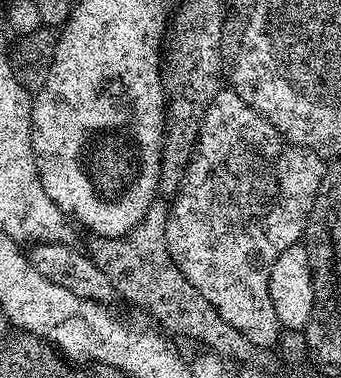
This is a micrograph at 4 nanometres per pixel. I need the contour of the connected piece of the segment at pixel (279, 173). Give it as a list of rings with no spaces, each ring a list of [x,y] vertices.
[[[223,87],[203,115],[193,156],[181,178],[181,188],[172,198],[166,224],[171,258],[219,315],[259,347],[274,348],[281,337],[279,315],[271,304],[271,267],[287,247],[304,238],[307,215],[319,195],[325,166],[322,157],[288,141],[255,107],[243,103],[232,87]]]

